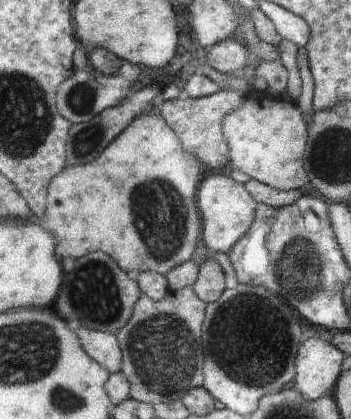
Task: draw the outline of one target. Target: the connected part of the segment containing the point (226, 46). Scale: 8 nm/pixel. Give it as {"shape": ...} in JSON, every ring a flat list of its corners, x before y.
{"shape":[[224,39,207,50,205,60,216,70,225,74,232,74,236,70,242,70,248,66,246,60,246,45,240,40]]}

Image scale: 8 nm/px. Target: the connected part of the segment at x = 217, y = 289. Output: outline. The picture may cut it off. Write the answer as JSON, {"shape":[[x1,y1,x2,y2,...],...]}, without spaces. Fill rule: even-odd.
{"shape":[[210,258,201,265,201,274,198,282,196,282,195,290,208,305,216,302,226,289,226,272,224,267,217,259]]}

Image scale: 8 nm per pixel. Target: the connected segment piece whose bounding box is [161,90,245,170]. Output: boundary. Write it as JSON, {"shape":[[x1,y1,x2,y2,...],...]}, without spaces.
{"shape":[[221,90,212,96,204,98,188,98,186,100,174,99,161,104,161,110,166,120,177,130,182,144,198,156,214,170,225,169,230,163,230,144,224,134,224,120,230,112,238,110,244,104,244,92,234,90]]}

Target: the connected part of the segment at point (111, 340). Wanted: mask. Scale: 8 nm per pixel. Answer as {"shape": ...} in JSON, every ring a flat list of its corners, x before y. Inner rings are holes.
{"shape":[[80,327,77,330,84,350,110,372,122,371,124,353,117,333,102,332,94,328]]}

